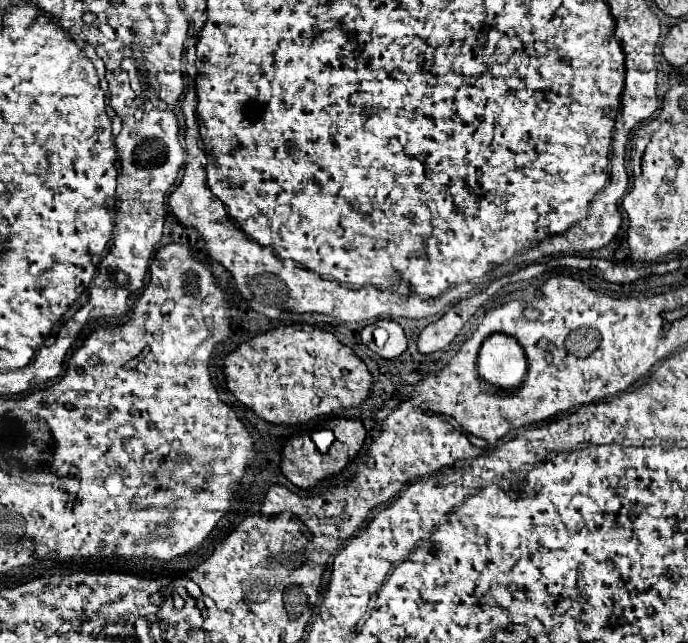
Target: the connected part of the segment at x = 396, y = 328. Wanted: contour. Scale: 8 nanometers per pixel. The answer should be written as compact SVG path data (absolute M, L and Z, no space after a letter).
M387 318L365 326L361 330L361 340L381 358L389 358L389 360L399 358L407 350L407 336L403 328Z

